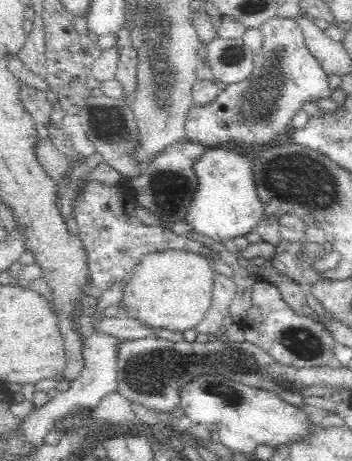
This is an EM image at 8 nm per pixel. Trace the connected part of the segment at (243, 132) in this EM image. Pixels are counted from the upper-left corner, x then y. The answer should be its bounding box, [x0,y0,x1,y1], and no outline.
[185,17,333,158]

